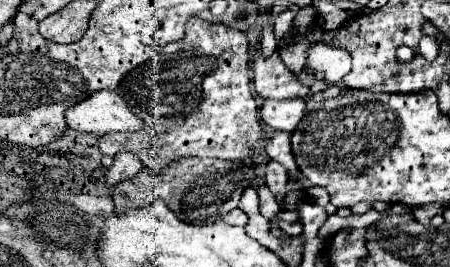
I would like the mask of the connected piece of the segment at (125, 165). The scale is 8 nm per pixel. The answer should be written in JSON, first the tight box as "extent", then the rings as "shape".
{"extent":[104,152,142,186],"shape":[[[118,152],[114,156],[114,164],[104,174],[104,184],[116,186],[118,182],[132,178],[140,168],[142,168],[142,162],[136,156],[126,154],[126,152]]]}

